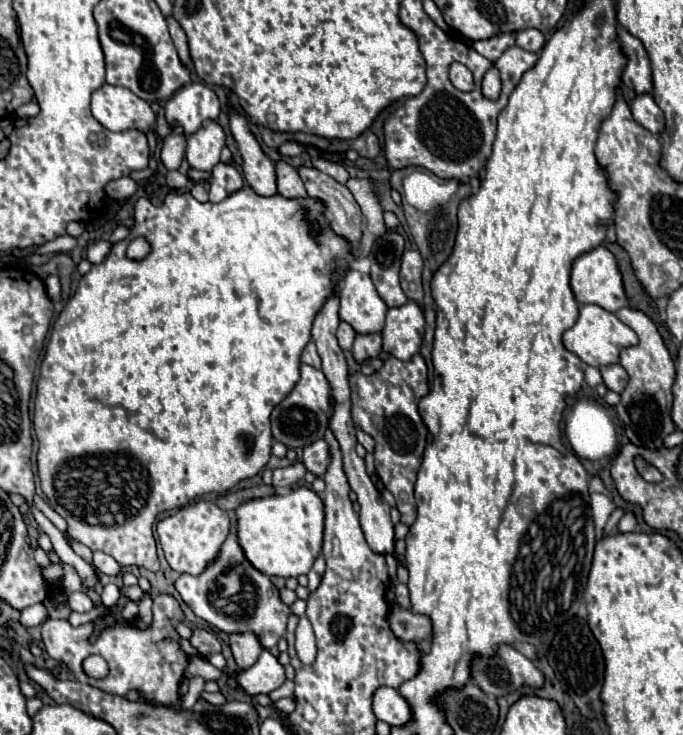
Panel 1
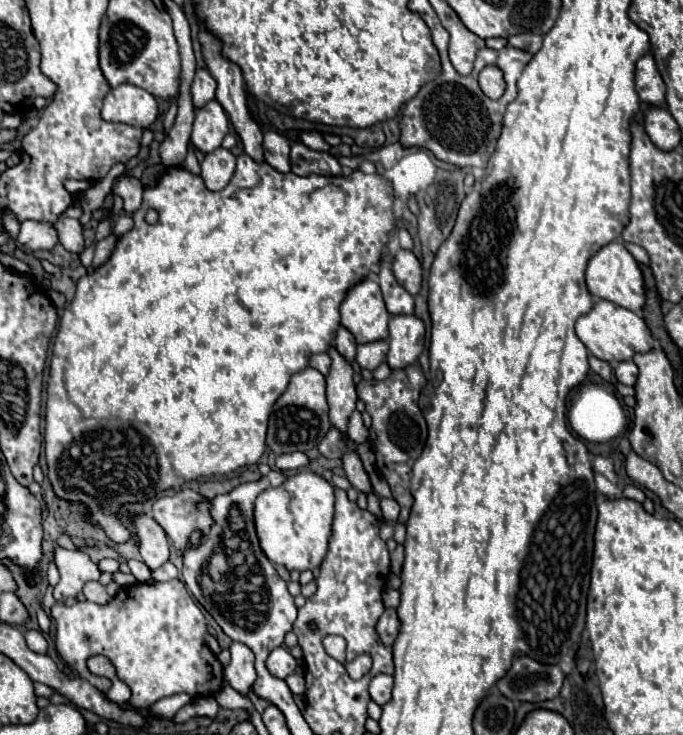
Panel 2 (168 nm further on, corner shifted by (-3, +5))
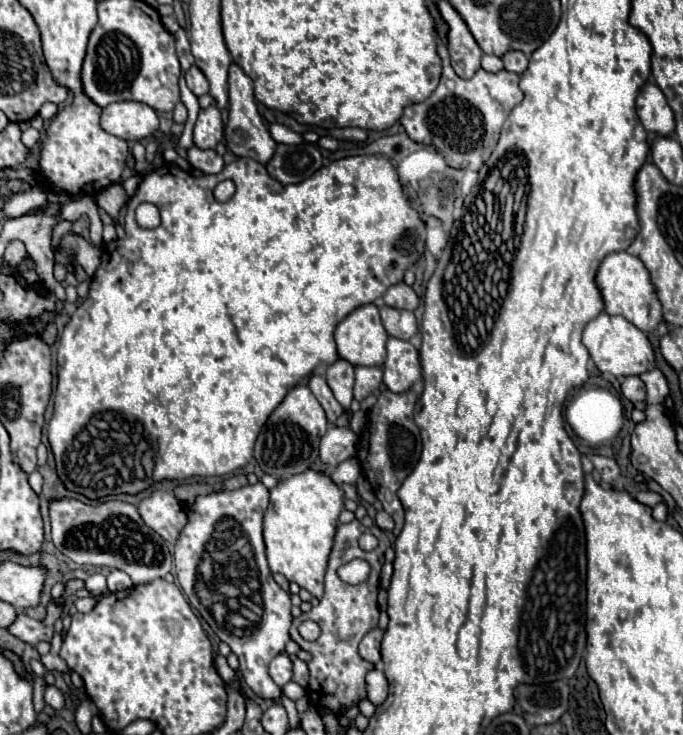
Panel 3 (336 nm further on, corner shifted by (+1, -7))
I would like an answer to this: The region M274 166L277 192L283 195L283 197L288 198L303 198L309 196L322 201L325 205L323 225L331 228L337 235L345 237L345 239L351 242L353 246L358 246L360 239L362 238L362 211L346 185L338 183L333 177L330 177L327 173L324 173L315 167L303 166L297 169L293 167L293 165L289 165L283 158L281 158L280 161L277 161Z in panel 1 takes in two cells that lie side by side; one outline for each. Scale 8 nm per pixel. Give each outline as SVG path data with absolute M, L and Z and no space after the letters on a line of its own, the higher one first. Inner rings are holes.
M283 158L277 161L274 166L277 192L288 198L308 197L305 184L299 176L297 168L289 165Z
M299 167L298 172L307 196L325 205L323 225L358 246L362 238L362 211L347 186L315 167Z

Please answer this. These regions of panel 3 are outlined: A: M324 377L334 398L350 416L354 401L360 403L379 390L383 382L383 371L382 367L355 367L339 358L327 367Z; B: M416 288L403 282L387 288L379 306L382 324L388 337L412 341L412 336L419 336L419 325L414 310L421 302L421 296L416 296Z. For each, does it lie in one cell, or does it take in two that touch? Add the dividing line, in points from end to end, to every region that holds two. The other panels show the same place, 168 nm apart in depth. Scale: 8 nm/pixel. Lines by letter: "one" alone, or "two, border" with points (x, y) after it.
A: two, border (355, 367), (352, 387), (352, 398), (354, 400)
B: two, border (381, 304), (397, 307), (413, 311)

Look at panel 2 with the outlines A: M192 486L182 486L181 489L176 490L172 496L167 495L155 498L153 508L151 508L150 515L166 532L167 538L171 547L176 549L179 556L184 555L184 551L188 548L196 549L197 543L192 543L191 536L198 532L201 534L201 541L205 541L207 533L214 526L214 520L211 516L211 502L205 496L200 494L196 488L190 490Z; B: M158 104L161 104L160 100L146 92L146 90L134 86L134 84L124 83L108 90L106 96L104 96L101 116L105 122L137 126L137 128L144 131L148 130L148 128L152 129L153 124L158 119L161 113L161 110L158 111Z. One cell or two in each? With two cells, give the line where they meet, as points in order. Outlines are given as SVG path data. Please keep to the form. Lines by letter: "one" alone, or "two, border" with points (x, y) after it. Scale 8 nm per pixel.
A: one
B: one

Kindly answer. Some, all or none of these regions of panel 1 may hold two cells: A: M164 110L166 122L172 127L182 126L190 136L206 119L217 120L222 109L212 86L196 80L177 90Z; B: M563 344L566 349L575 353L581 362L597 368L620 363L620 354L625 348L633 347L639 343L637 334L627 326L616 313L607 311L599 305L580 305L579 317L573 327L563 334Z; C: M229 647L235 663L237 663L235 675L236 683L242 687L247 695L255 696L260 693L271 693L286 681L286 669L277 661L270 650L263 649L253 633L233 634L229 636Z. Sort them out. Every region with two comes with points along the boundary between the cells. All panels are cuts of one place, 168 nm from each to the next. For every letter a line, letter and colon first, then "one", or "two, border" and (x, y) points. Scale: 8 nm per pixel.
A: one
B: one
C: two, border (263, 649), (252, 665), (237, 673)

